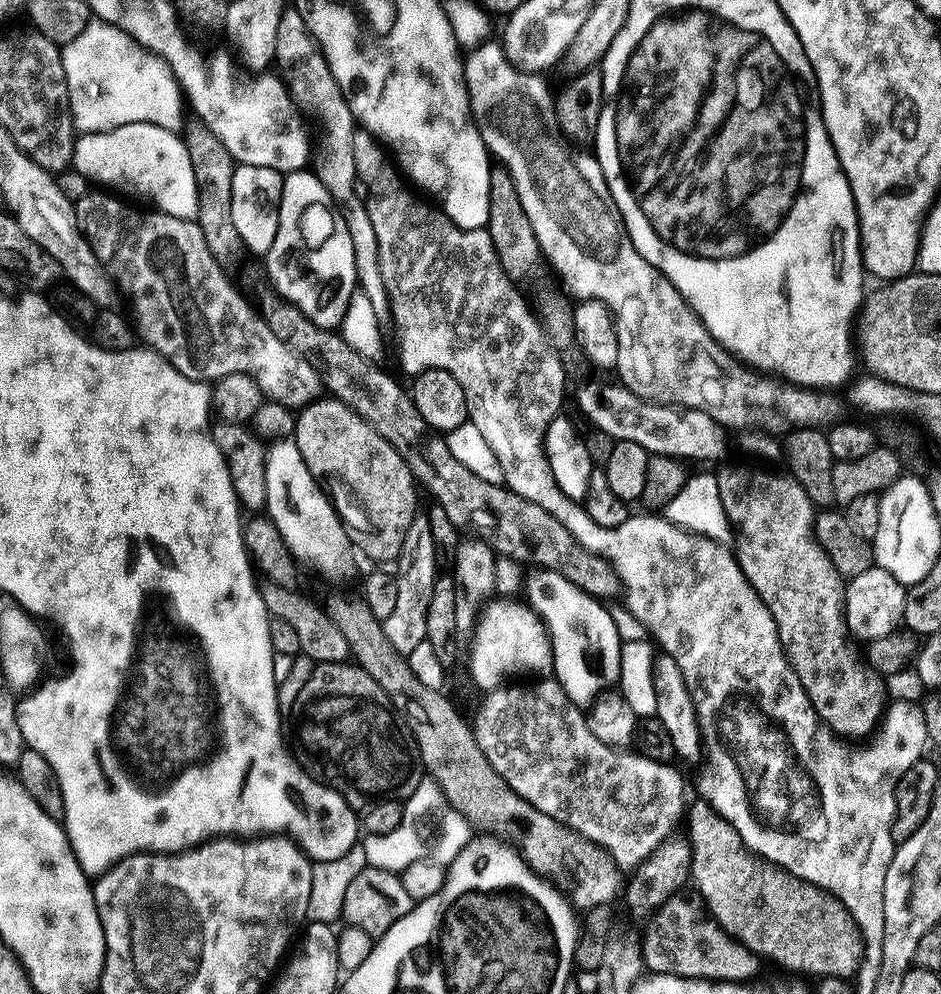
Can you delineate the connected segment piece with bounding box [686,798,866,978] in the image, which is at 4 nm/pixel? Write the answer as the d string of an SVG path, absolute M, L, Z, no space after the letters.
M696 798L693 804L691 801L687 805L686 840L692 845L691 883L693 885L696 883L700 890L699 897L706 903L712 916L735 940L739 940L747 951L755 952L761 958L773 956L782 967L790 968L794 972L816 971L822 978L826 976L852 978L864 960L866 939L850 910L846 910L844 903L826 890L805 880L799 880L784 868L779 868L777 864L771 864L763 856L751 852L744 842L741 829L720 820L719 814L711 807L713 805L703 798Z

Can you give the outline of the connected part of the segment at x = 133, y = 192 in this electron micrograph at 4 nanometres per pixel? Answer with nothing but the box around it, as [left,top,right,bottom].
[71,122,198,219]

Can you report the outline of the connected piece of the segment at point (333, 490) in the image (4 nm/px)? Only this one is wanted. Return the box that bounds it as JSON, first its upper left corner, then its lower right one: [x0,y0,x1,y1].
[294,398,418,560]

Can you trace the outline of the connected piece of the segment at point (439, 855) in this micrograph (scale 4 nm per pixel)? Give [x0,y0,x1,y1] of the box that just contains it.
[363,778,474,874]

